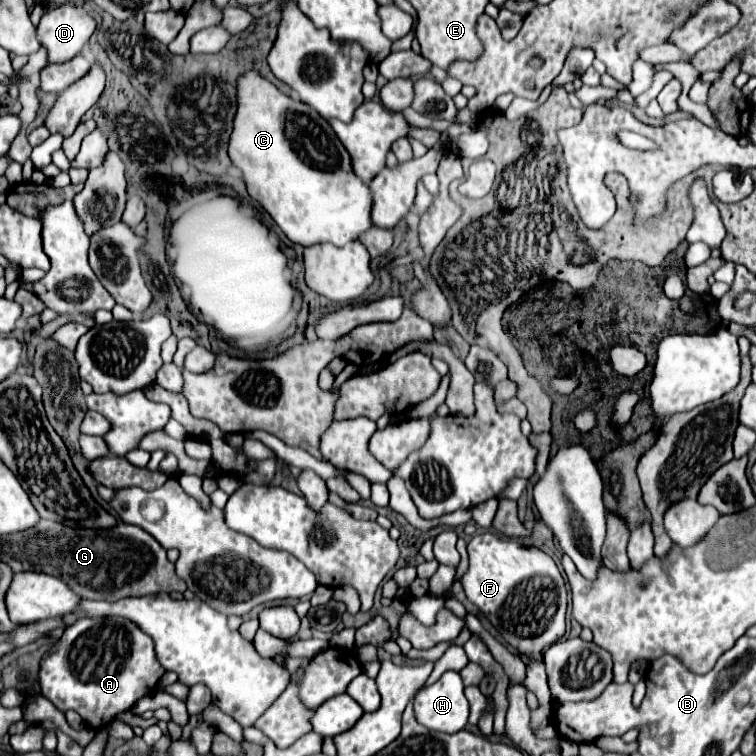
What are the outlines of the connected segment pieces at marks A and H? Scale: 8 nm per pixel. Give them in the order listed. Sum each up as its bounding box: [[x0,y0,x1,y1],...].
[[40,617,164,729],[414,671,470,733]]

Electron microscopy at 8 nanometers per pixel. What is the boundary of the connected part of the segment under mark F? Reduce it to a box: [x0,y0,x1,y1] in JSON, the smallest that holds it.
[460,531,566,723]

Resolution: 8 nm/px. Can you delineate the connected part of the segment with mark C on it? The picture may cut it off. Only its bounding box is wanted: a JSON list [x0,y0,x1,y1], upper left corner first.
[228,73,372,247]

